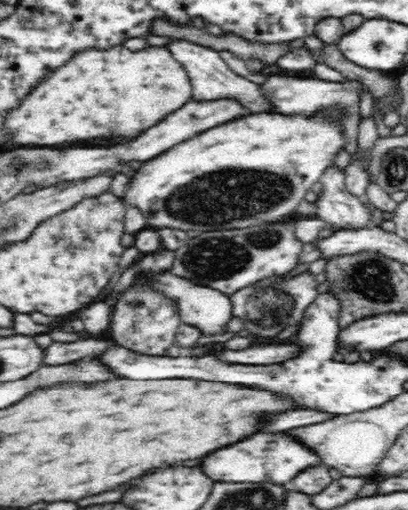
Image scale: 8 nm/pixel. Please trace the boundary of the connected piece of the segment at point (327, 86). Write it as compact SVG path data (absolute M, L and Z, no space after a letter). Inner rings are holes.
M277 74L270 77L266 77L266 80L258 85L258 91L266 97L266 101L270 103L271 110L274 113L282 114L298 114L311 115L316 111L327 109L332 105L342 104L346 107L346 116L342 118L342 129L346 133L346 139L348 139L348 146L345 150L353 155L355 151L357 126L362 117L360 116L359 100L360 100L360 88L364 84L358 81L351 82L328 82L318 78L312 77L290 77L287 75Z

